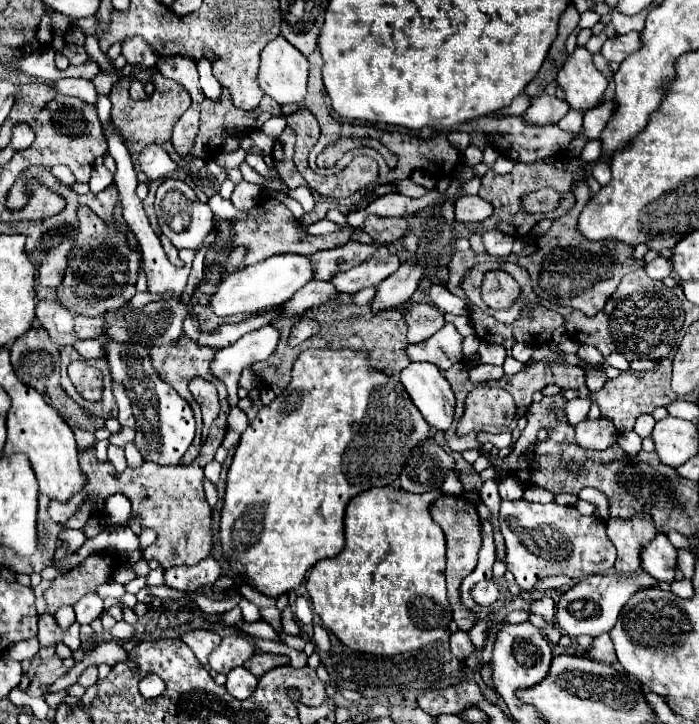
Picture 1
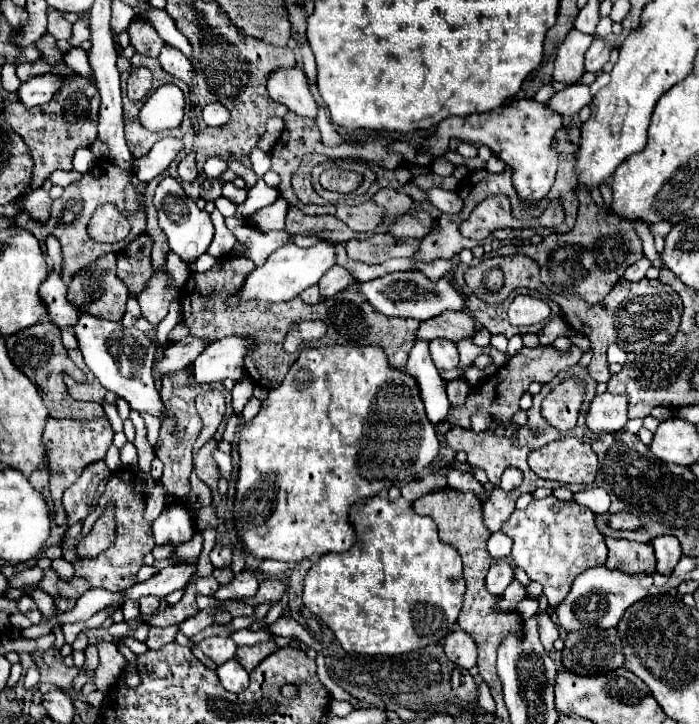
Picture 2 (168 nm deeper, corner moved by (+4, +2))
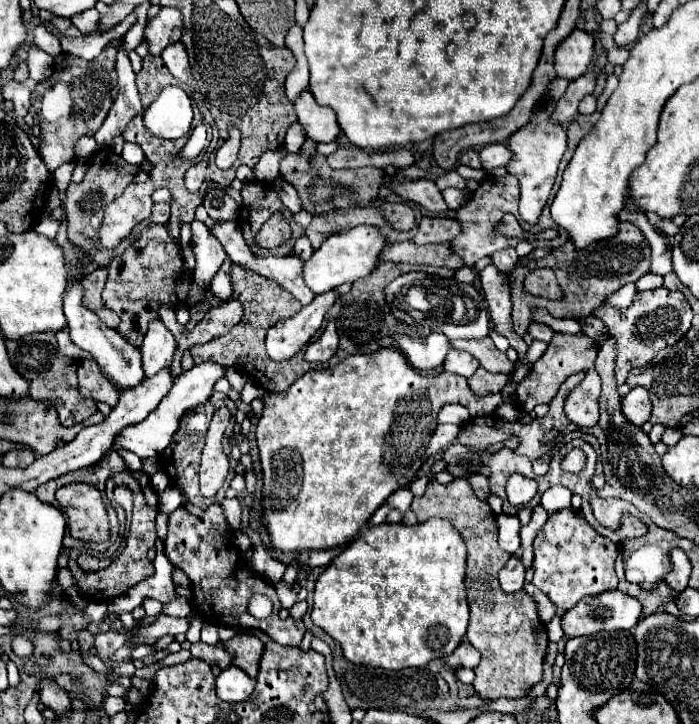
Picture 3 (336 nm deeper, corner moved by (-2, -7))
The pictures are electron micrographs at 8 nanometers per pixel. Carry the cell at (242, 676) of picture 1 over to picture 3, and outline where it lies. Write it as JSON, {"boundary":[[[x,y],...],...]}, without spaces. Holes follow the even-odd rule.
{"boundary":[[[235,665],[223,669],[217,675],[215,691],[221,701],[227,701],[227,703],[245,701],[253,693],[253,689],[255,689],[255,679],[247,677],[247,673],[243,673],[243,669]]]}

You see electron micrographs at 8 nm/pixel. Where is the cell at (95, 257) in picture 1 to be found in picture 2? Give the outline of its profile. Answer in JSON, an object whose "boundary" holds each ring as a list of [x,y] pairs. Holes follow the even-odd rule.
{"boundary":[[[111,266],[111,270],[83,268],[71,278],[67,288],[67,300],[81,312],[115,322],[125,314],[127,294],[129,290],[125,282],[117,278],[115,266]]]}

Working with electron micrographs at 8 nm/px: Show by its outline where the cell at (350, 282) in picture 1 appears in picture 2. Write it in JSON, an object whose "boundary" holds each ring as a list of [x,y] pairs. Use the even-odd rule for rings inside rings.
{"boundary":[[[335,264],[333,268],[329,268],[329,272],[325,272],[319,280],[319,290],[321,290],[321,296],[325,298],[331,298],[335,296],[337,292],[345,290],[349,284],[355,284],[357,278],[343,266]]]}

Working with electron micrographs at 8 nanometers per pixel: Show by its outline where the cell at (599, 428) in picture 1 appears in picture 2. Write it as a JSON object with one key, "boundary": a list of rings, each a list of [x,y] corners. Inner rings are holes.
{"boundary":[[[603,392],[593,398],[589,412],[585,414],[585,424],[593,434],[619,432],[627,422],[625,410],[627,410],[625,394]]]}

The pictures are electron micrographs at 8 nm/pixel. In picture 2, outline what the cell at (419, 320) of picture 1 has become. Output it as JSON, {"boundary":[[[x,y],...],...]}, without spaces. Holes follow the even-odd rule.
{"boundary":[[[441,312],[431,320],[423,320],[415,332],[419,340],[447,338],[459,342],[461,338],[471,338],[475,334],[475,320],[467,312]]]}

